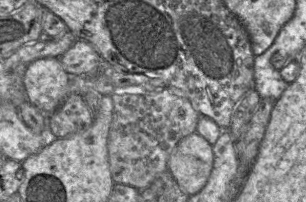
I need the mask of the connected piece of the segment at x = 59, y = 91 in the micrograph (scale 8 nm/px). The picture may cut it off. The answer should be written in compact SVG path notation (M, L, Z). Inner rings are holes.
M59 58L29 63L23 79L26 100L45 115L52 114L69 96L70 77Z

